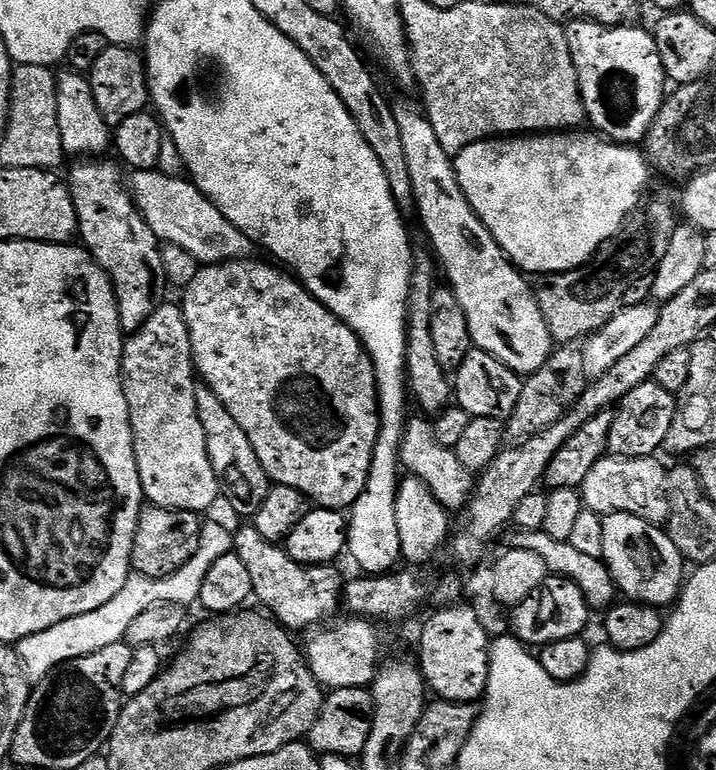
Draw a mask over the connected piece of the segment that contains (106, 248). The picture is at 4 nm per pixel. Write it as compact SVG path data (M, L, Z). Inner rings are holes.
M88 158L73 164L76 165L73 166L72 173L66 176L66 183L72 190L72 201L76 207L79 243L96 259L101 270L108 273L118 302L121 330L125 334L137 332L142 330L150 314L154 314L154 310L165 303L164 291L169 291L170 288L164 269L162 242L156 237L154 230L150 230L150 226L144 221L144 215L133 204L126 176L123 176L125 173L115 163L112 165L108 158Z

